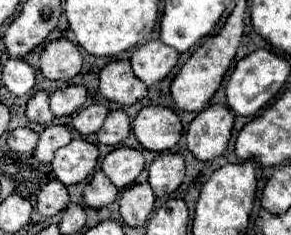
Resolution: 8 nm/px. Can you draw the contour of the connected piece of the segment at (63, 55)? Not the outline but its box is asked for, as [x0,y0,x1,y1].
[41,38,81,80]

